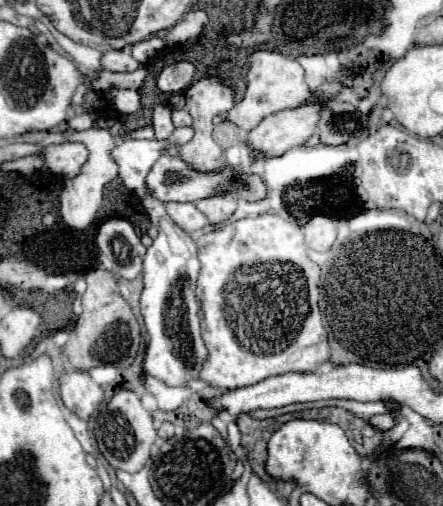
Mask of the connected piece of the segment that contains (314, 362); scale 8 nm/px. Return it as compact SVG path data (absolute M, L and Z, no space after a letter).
M279 215L247 217L201 235L197 247L201 263L197 293L203 311L203 341L207 347L207 359L203 361L197 379L219 389L239 389L289 371L307 373L329 361L331 347L321 321L315 289L319 265L309 259L303 245L303 233L297 225Z

